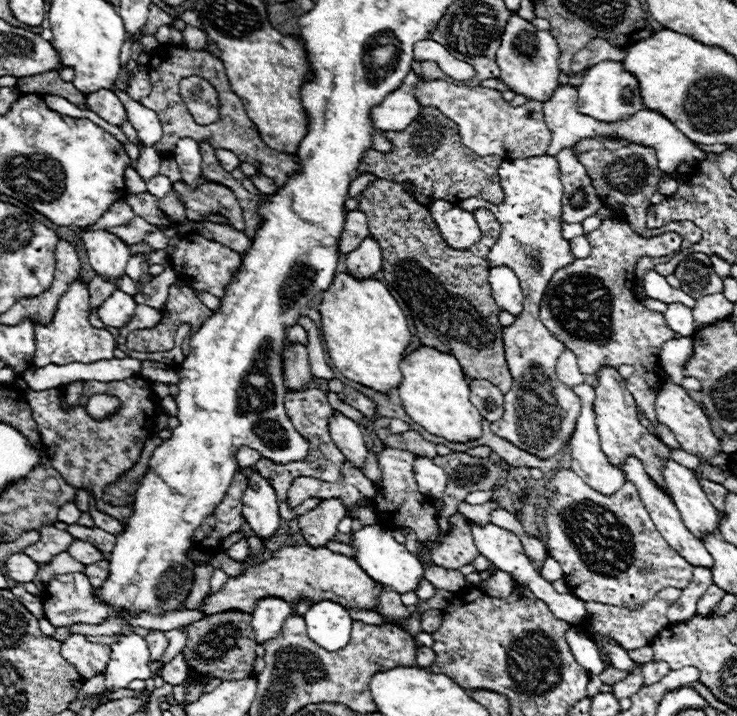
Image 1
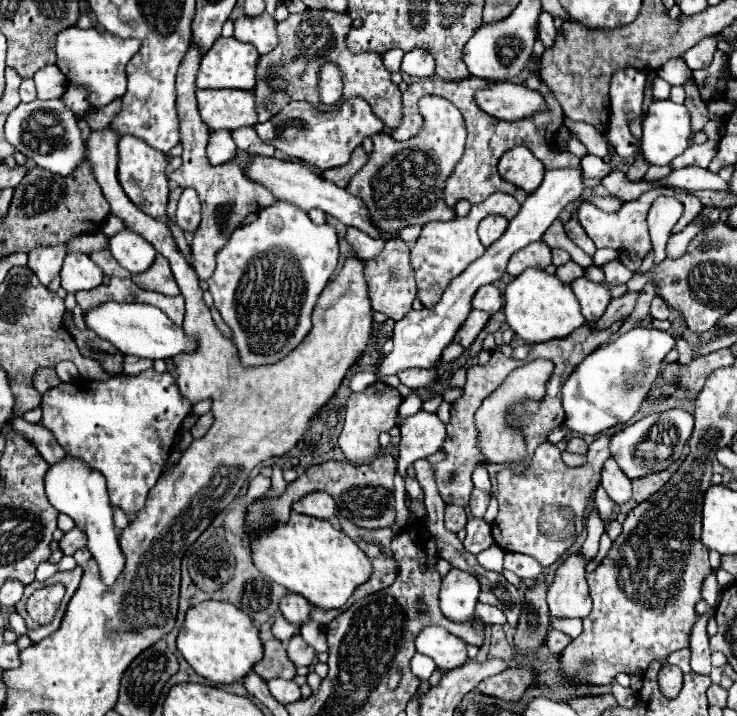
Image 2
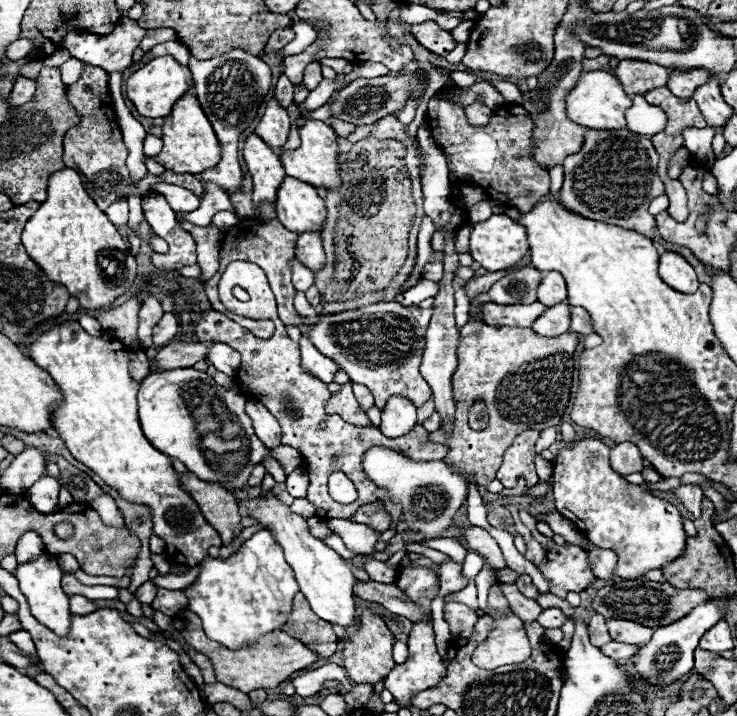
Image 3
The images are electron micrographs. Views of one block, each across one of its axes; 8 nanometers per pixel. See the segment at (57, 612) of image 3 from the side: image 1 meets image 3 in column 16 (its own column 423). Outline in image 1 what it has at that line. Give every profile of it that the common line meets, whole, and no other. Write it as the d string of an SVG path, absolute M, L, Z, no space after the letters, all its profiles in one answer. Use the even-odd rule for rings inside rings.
M364 526L360 532L352 536L352 548L356 552L354 560L360 564L360 568L382 586L394 590L396 594L404 592L416 592L420 586L420 580L424 578L424 566L420 560L406 550L404 544L398 544L392 536L392 530L384 526Z

